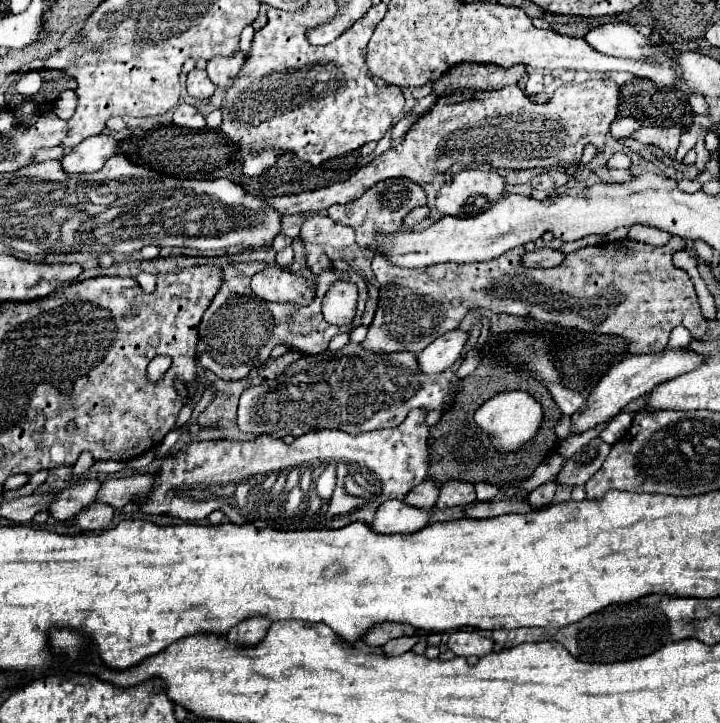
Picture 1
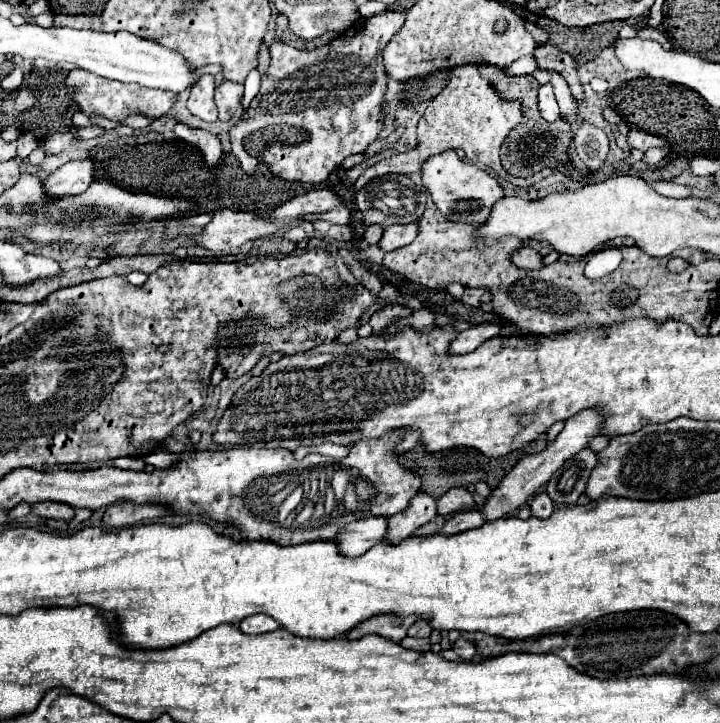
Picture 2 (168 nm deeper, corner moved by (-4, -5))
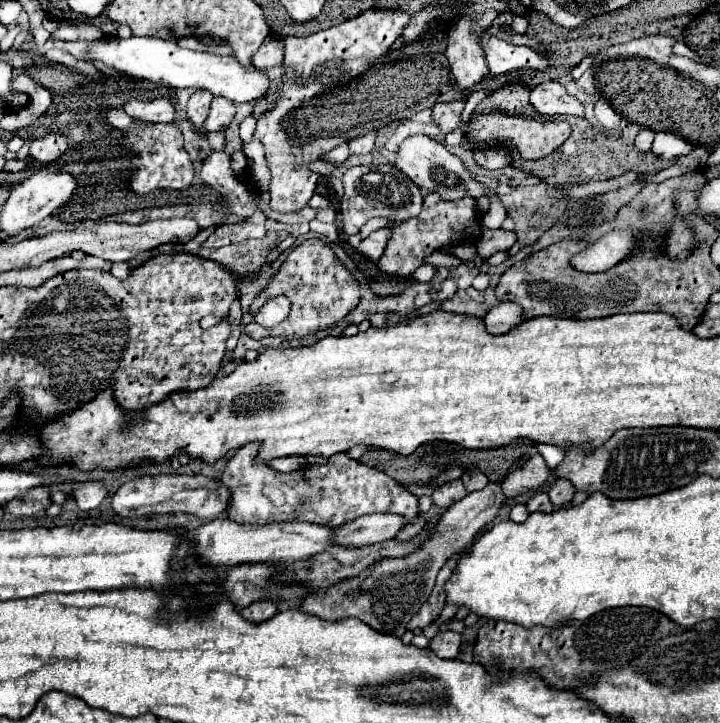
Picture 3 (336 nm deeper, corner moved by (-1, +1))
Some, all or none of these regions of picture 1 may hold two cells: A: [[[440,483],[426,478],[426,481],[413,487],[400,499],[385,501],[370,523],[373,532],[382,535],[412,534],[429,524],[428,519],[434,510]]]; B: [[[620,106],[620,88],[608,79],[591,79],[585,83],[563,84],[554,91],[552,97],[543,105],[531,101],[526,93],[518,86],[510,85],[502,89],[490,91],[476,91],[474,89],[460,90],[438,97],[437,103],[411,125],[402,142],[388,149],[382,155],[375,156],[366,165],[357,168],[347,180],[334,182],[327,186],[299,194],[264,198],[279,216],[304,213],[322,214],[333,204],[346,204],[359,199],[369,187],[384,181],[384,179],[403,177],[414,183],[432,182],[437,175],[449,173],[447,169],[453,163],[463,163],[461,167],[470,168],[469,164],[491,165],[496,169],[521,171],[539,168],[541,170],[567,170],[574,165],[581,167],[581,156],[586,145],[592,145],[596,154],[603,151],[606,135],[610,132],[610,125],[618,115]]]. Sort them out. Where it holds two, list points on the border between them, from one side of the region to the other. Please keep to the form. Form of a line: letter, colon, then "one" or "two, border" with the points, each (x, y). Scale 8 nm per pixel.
A: two, border (402, 501), (417, 508), (431, 510)
B: one

